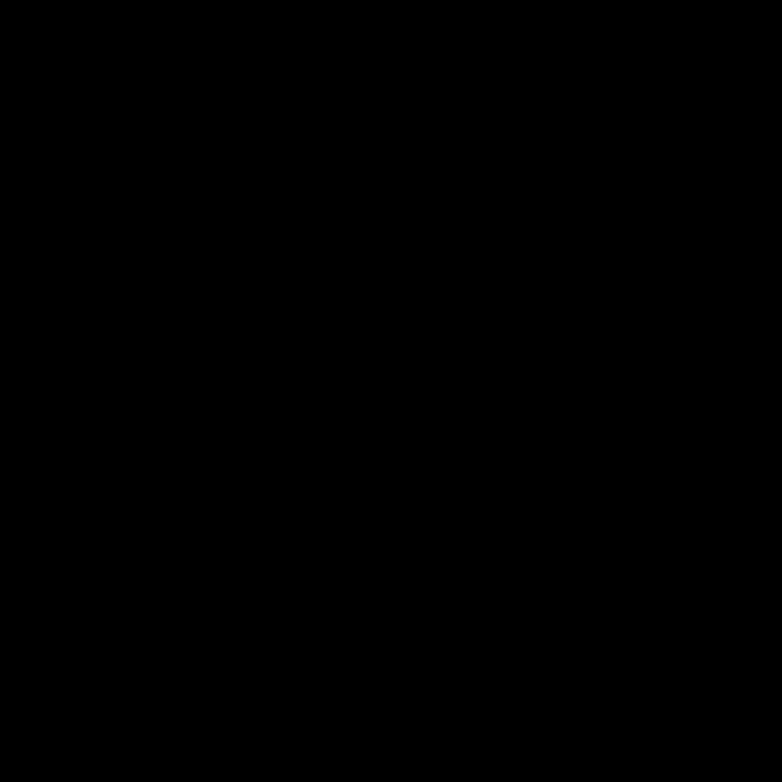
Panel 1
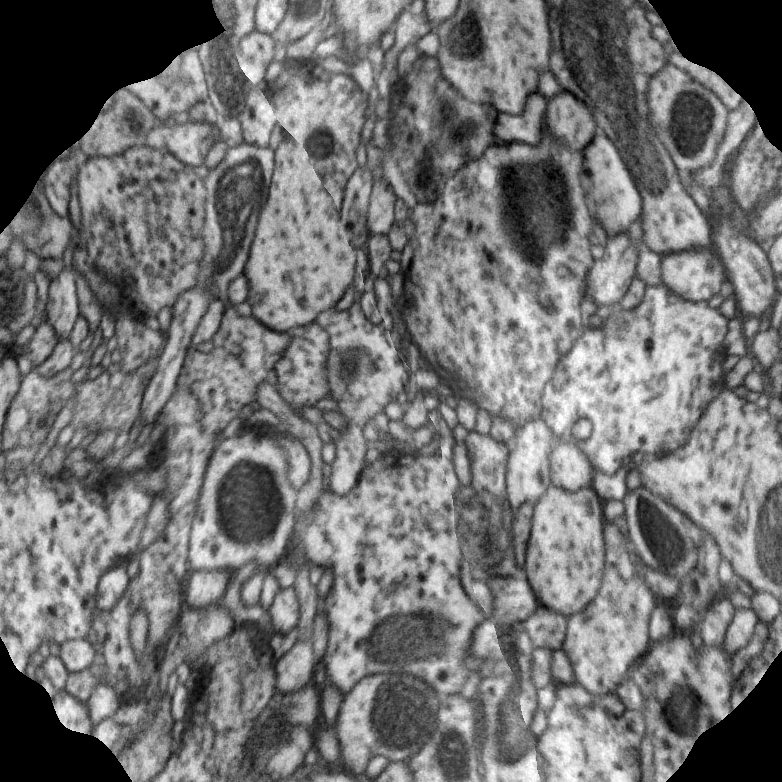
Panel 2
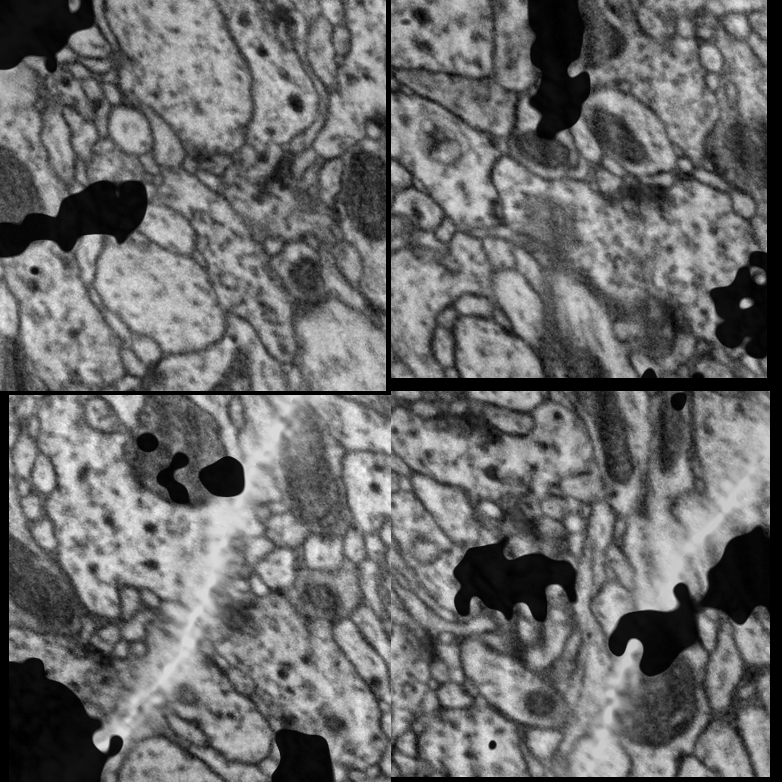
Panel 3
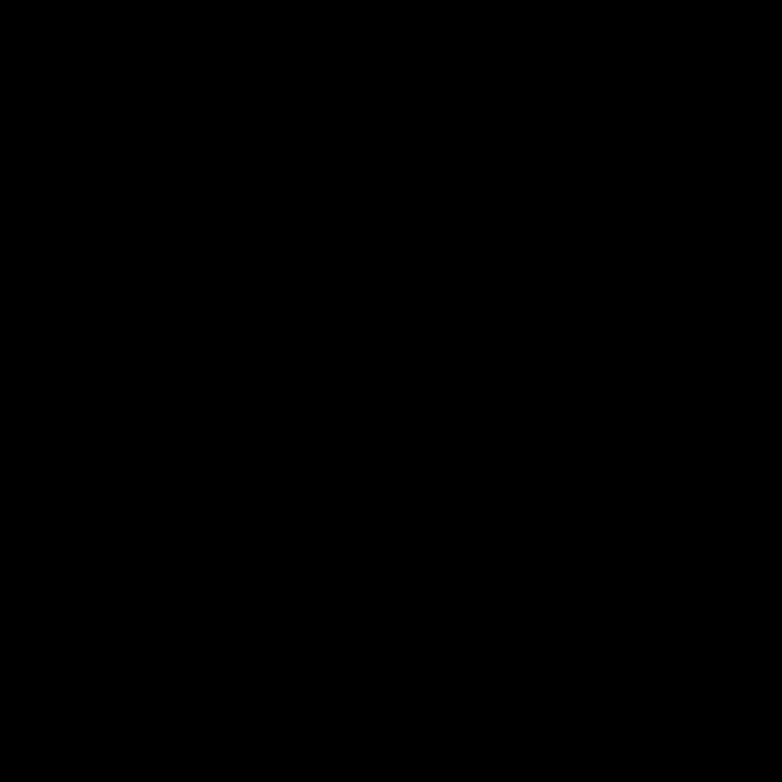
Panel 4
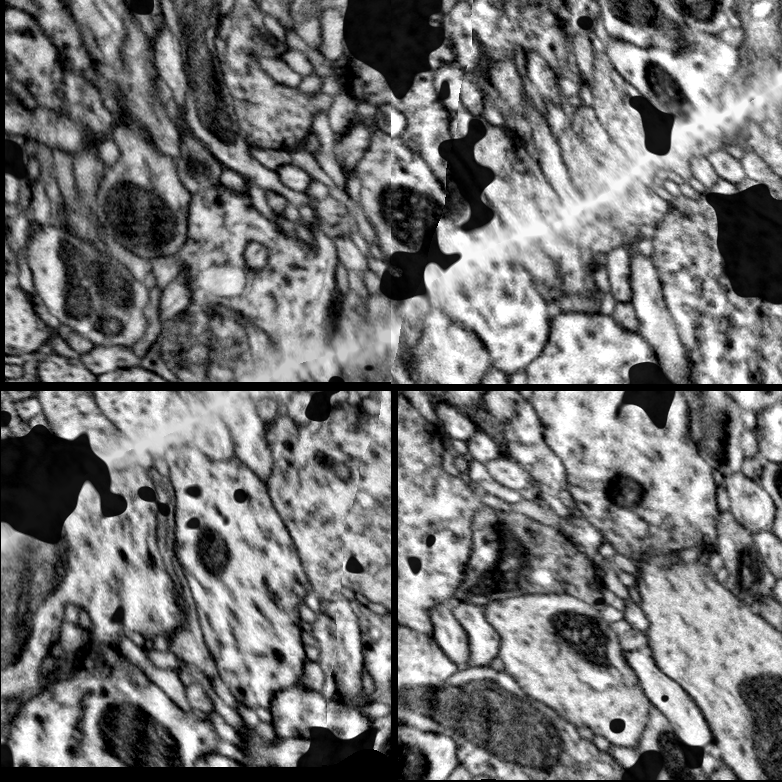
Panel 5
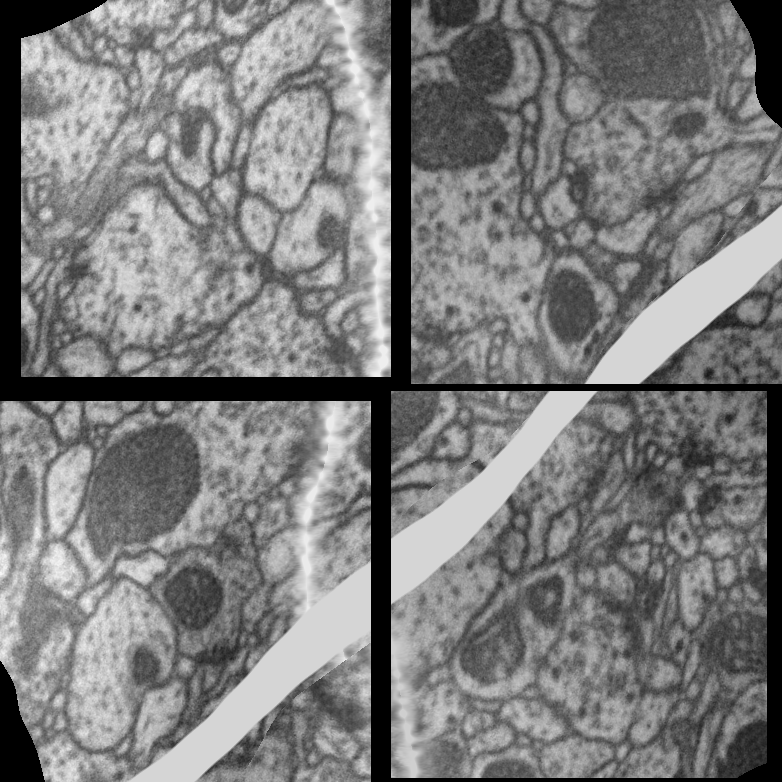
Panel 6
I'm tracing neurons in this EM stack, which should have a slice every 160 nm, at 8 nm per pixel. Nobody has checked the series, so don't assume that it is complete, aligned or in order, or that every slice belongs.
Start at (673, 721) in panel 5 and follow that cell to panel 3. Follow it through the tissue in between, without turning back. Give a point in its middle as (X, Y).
(168, 228)

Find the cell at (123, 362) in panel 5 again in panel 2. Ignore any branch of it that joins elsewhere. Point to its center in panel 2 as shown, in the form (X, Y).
(545, 627)

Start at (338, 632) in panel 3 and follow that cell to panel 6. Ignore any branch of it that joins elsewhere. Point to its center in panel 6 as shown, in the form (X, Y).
(650, 718)

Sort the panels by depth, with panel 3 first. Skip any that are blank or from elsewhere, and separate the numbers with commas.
3, 6, 2, 5

